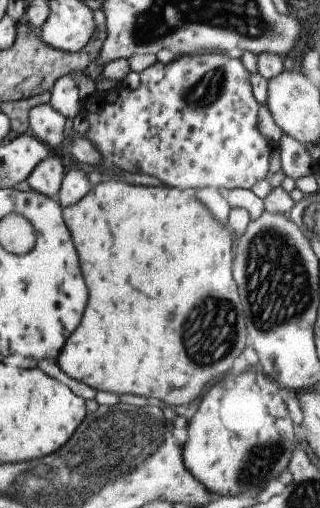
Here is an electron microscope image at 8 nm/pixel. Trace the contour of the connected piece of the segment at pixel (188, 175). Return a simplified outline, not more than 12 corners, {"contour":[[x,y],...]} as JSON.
{"contour":[[224,51],[94,91],[108,164],[194,191],[270,173],[249,69]]}

